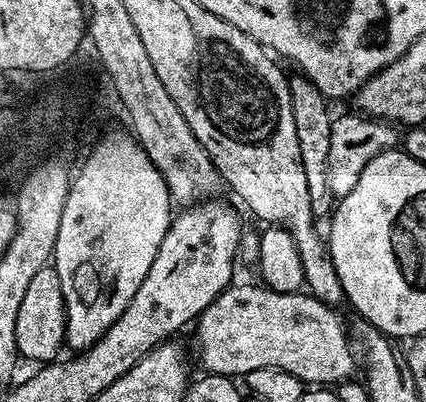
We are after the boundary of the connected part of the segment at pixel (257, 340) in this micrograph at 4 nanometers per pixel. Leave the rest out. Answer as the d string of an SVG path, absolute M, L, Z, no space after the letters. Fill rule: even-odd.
M237 283L226 287L198 317L199 363L204 372L246 377L253 369L280 367L285 369L285 373L293 373L307 385L338 385L354 376L351 374L357 371L357 355L348 328L345 323L343 327L332 306L310 293L281 293L270 291L262 285L254 287L251 283Z

